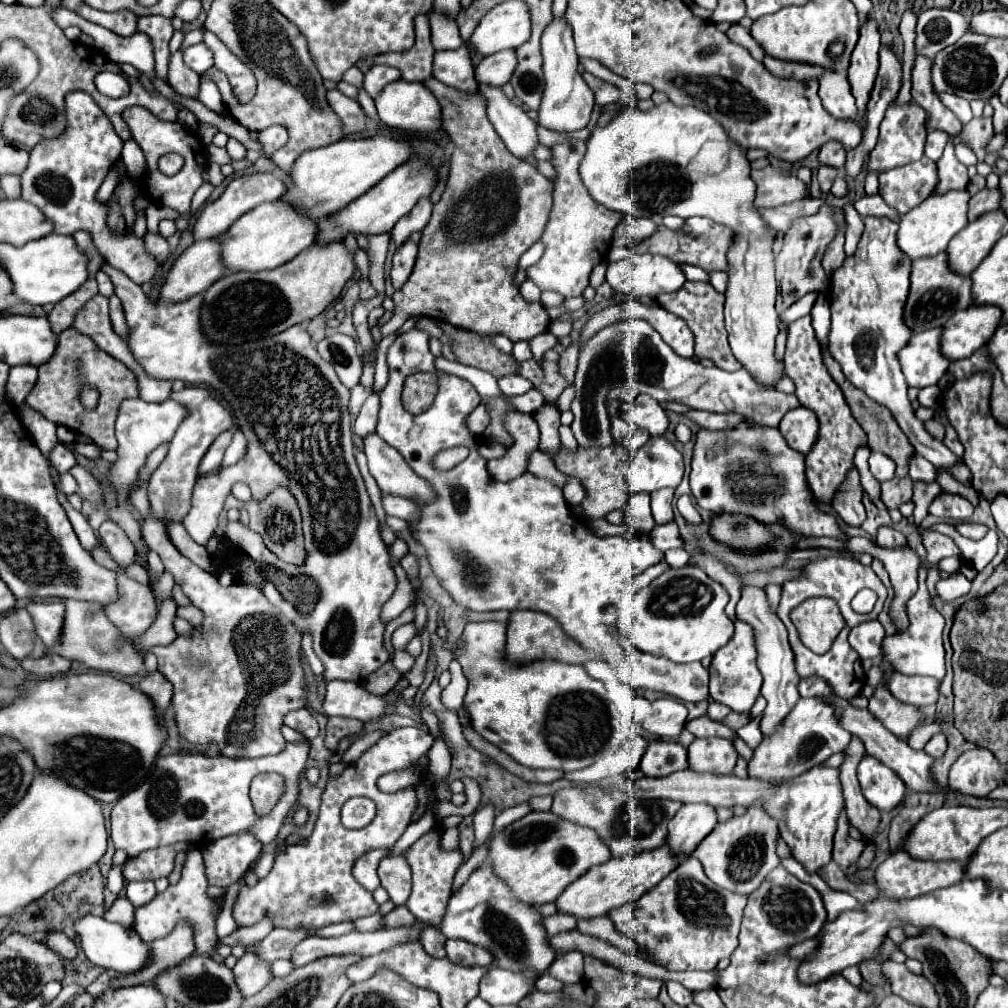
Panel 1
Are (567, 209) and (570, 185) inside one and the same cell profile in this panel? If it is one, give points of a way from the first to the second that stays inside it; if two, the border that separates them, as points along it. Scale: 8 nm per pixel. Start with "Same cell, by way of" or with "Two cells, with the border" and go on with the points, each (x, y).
Same cell, by way of (575, 196)

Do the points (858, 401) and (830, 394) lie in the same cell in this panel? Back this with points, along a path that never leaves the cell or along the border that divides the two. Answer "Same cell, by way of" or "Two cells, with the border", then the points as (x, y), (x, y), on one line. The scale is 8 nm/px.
Two cells, with the border (831, 375), (834, 382), (843, 391), (846, 402), (849, 404), (854, 418), (858, 421)

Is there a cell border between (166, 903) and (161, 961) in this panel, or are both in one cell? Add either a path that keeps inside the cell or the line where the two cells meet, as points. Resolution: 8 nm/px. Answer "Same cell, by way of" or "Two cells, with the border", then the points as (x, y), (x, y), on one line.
Two cells, with the border (150, 944), (151, 941), (168, 935), (180, 920), (186, 920), (191, 922), (194, 927), (196, 951)

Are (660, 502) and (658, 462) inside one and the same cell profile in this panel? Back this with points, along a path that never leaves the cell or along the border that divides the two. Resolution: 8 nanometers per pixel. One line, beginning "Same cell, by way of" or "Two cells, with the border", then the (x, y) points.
Two cells, with the border (650, 494), (653, 491), (661, 490), (665, 487), (670, 487), (672, 490), (674, 490)

